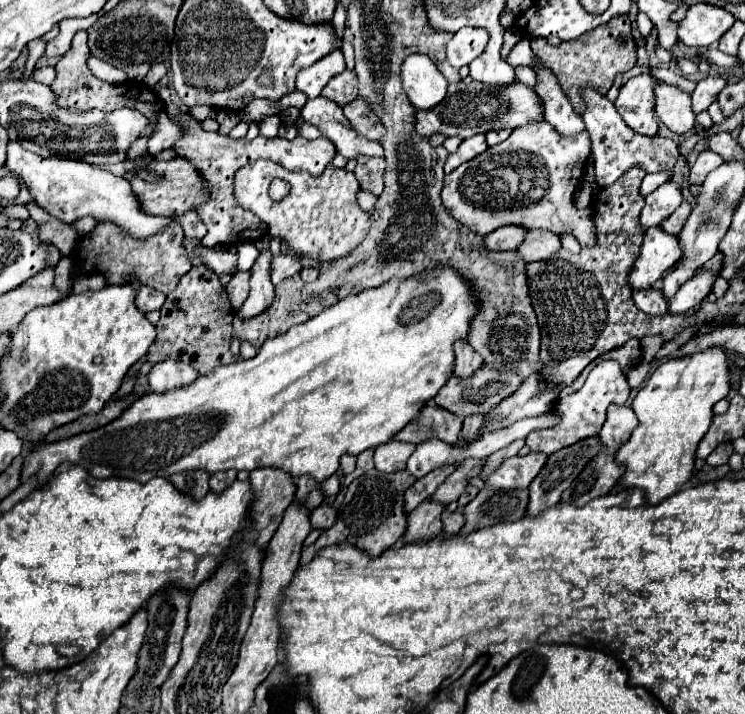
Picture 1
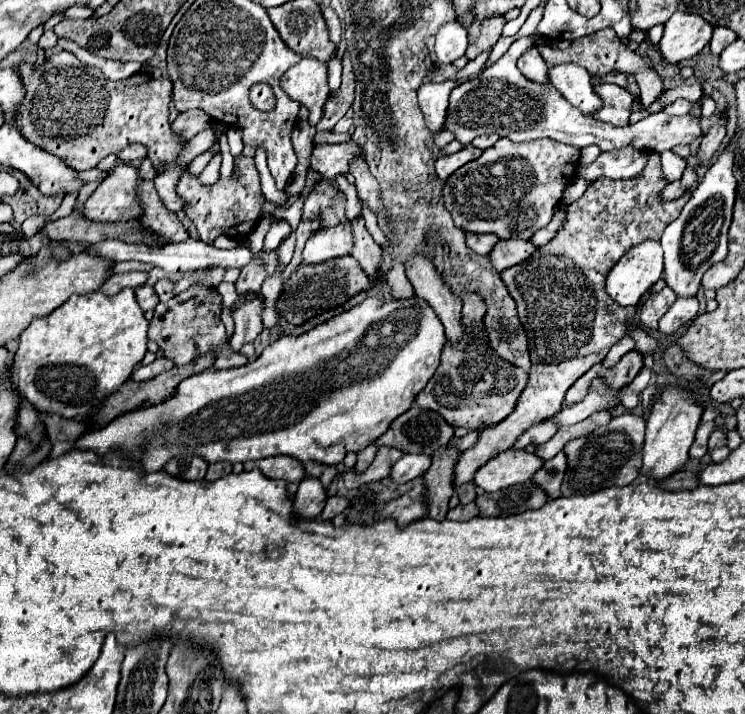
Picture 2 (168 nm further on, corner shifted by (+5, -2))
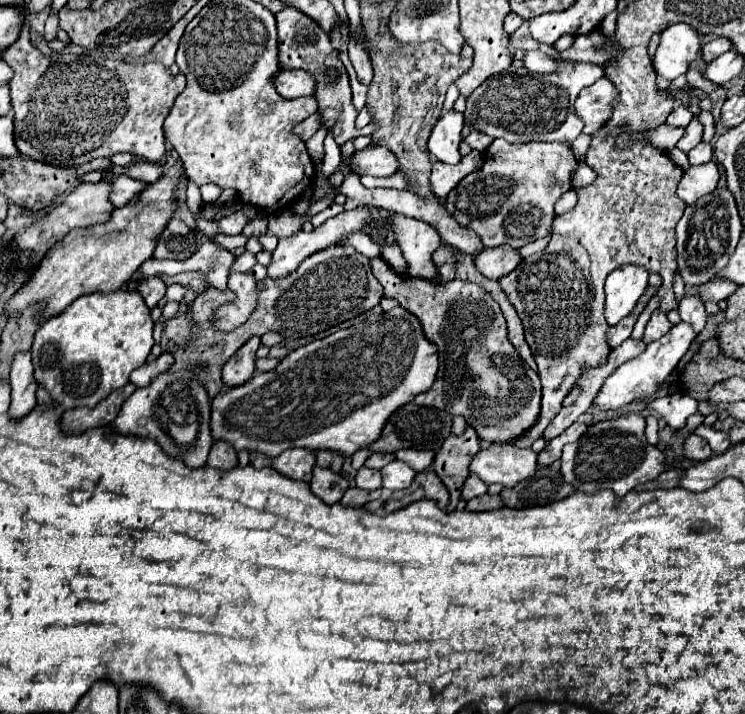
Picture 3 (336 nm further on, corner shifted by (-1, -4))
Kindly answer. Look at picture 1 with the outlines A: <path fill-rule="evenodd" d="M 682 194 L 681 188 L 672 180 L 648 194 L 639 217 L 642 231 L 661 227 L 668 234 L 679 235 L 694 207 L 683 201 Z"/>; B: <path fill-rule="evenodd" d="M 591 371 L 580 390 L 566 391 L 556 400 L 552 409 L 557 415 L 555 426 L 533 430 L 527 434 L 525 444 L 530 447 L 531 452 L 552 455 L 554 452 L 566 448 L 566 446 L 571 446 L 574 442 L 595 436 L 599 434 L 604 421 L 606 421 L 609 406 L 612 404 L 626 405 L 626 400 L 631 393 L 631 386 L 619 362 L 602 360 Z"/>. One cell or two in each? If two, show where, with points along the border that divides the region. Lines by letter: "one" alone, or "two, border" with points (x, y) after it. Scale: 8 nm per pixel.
A: two, border (683, 201), (671, 214), (661, 226)
B: one

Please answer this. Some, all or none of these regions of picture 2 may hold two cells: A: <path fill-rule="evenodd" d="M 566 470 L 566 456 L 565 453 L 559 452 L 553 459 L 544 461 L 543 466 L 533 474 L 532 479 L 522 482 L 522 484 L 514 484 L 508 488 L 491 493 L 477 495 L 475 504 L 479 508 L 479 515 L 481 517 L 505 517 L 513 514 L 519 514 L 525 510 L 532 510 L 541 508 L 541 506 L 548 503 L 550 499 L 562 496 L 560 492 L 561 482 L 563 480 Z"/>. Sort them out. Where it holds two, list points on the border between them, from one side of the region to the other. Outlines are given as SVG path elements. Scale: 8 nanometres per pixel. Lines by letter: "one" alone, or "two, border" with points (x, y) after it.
A: two, border (531, 479), (542, 488), (550, 498)

